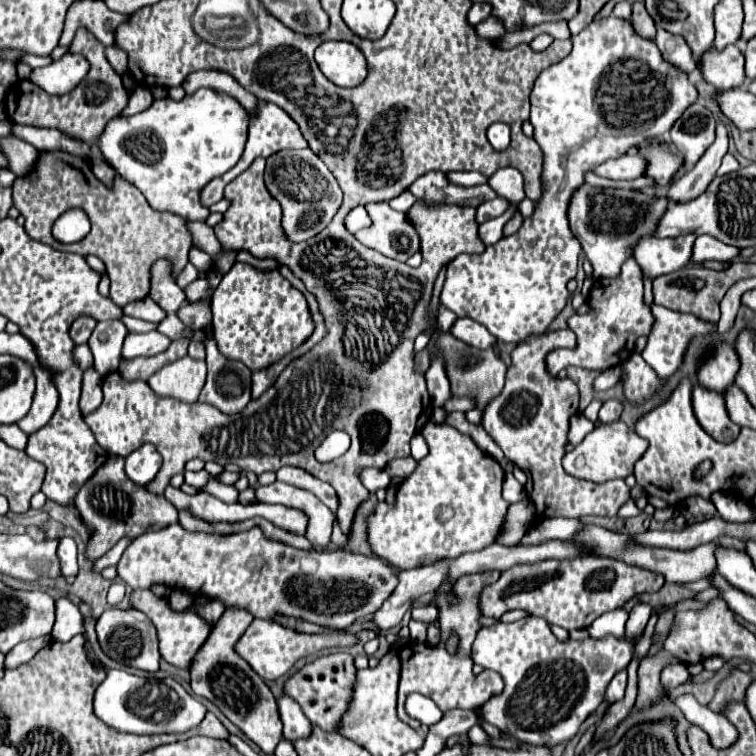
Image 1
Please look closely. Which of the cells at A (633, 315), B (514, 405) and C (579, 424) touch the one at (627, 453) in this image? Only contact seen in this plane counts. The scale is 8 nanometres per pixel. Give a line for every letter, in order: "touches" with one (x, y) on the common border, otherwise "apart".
A: apart
B: touches (585, 478)
C: touches (586, 436)

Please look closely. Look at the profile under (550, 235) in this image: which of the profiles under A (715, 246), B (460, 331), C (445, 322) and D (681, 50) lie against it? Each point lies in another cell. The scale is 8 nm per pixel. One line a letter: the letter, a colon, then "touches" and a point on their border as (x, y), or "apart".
A: apart
B: touches (483, 326)
C: touches (450, 310)
D: touches (667, 59)

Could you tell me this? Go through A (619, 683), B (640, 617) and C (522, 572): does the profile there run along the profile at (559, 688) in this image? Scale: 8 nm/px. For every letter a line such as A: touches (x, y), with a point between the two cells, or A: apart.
A: touches (611, 681)
B: touches (628, 640)
C: touches (542, 617)

